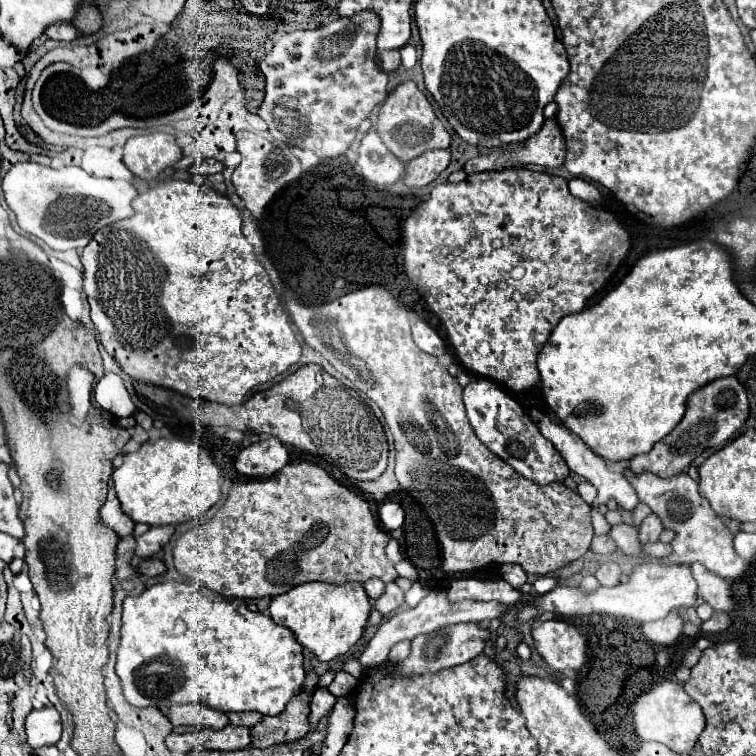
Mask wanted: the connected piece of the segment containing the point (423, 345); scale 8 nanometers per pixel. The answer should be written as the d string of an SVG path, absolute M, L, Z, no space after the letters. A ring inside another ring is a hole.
M418 320L414 326L412 326L412 338L416 342L416 346L432 356L442 356L444 354L444 342L442 338L438 336L438 332L424 320Z

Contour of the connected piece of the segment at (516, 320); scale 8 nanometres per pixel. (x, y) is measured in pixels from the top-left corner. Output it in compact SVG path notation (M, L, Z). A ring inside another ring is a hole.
M526 168L490 170L470 174L458 184L438 184L426 202L408 210L406 218L402 218L402 230L406 276L416 286L420 300L442 320L456 360L470 372L506 386L512 392L526 392L540 384L536 358L556 324L568 314L582 312L588 298L610 278L610 264L612 258L616 258L614 252L618 252L620 266L630 250L630 236L616 214L600 204L592 206L572 196L566 178ZM426 210L442 210L438 232L436 224L430 232L424 232ZM482 342L488 342L490 352L478 352Z

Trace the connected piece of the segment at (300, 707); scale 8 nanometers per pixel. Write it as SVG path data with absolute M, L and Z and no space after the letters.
M298 694L282 714L264 716L254 728L250 728L252 746L268 748L272 744L304 738L308 734L308 700L310 698L306 694Z

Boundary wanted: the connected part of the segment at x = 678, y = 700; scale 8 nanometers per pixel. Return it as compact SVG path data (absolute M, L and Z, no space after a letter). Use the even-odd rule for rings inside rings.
M664 680L654 686L650 692L644 692L632 706L636 734L646 742L660 742L676 752L692 752L698 742L700 732L704 730L704 714L700 704L696 704L684 690L682 684Z

